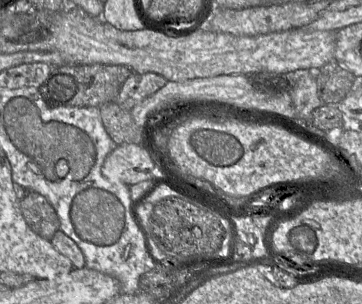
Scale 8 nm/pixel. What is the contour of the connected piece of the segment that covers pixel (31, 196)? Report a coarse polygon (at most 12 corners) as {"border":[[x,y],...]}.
{"border":[[31,191],[19,201],[29,228],[51,240],[60,222],[49,201]]}

